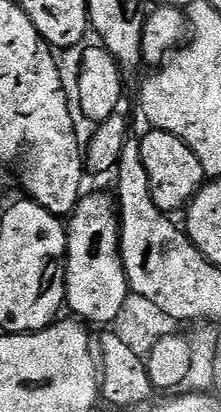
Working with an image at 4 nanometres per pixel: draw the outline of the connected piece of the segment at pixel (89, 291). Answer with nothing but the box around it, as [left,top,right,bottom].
[65,192,129,325]

